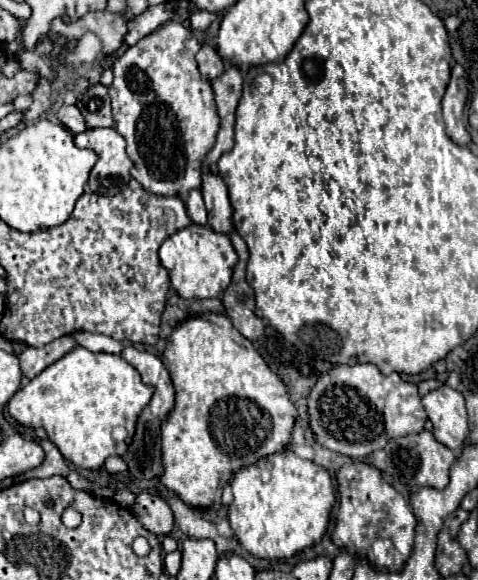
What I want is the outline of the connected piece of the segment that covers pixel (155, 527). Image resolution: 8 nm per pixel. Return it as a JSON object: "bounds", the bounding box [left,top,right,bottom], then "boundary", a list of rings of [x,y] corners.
{"bounds":[132,493,174,535],"boundary":[[[140,493],[132,511],[138,521],[142,521],[142,525],[156,535],[168,535],[174,527],[174,513],[170,505],[156,495]]]}

